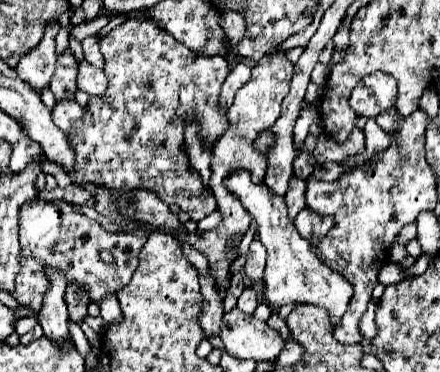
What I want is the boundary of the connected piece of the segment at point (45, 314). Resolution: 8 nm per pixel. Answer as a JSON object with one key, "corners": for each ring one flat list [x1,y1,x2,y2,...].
{"corners":[[46,266,46,276,50,278,50,290,46,290,46,298,42,300,38,324,42,326,44,334,50,340,64,344,66,338,70,336,66,302,64,302,64,292,68,282,66,278,62,278,62,272,50,270,50,266]]}

